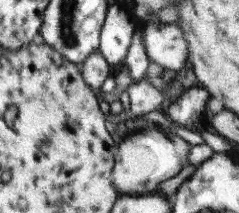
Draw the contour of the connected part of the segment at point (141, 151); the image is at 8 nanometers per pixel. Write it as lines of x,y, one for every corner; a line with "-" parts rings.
144,131
138,135
124,137
124,141
116,146
110,177
116,193
140,196
155,192
160,182
174,177
186,165
190,144
175,133
168,135
162,131

